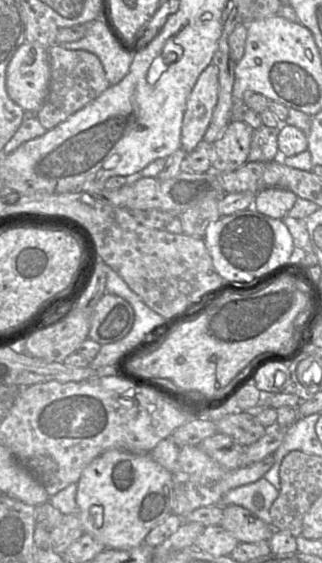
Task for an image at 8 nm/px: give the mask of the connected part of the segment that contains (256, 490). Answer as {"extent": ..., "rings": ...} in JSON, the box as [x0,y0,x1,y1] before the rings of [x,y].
{"extent":[220,477,279,525],"rings":[[[263,477],[254,483],[229,490],[220,500],[222,507],[238,505],[253,513],[267,525],[271,525],[270,508],[279,491]]]}

